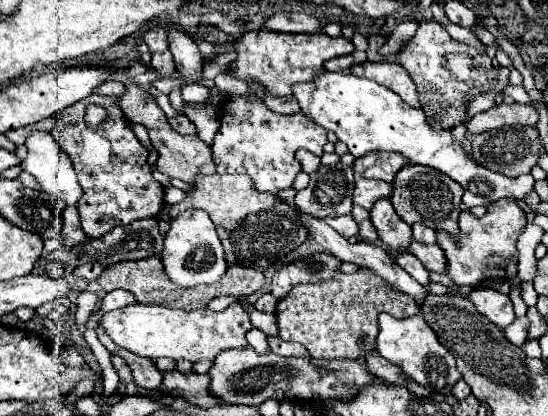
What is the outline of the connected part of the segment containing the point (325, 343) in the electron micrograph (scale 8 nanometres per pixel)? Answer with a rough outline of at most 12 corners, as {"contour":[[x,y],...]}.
{"contour":[[371,270],[297,284],[277,304],[279,338],[313,358],[375,350],[377,314],[419,304]]}

